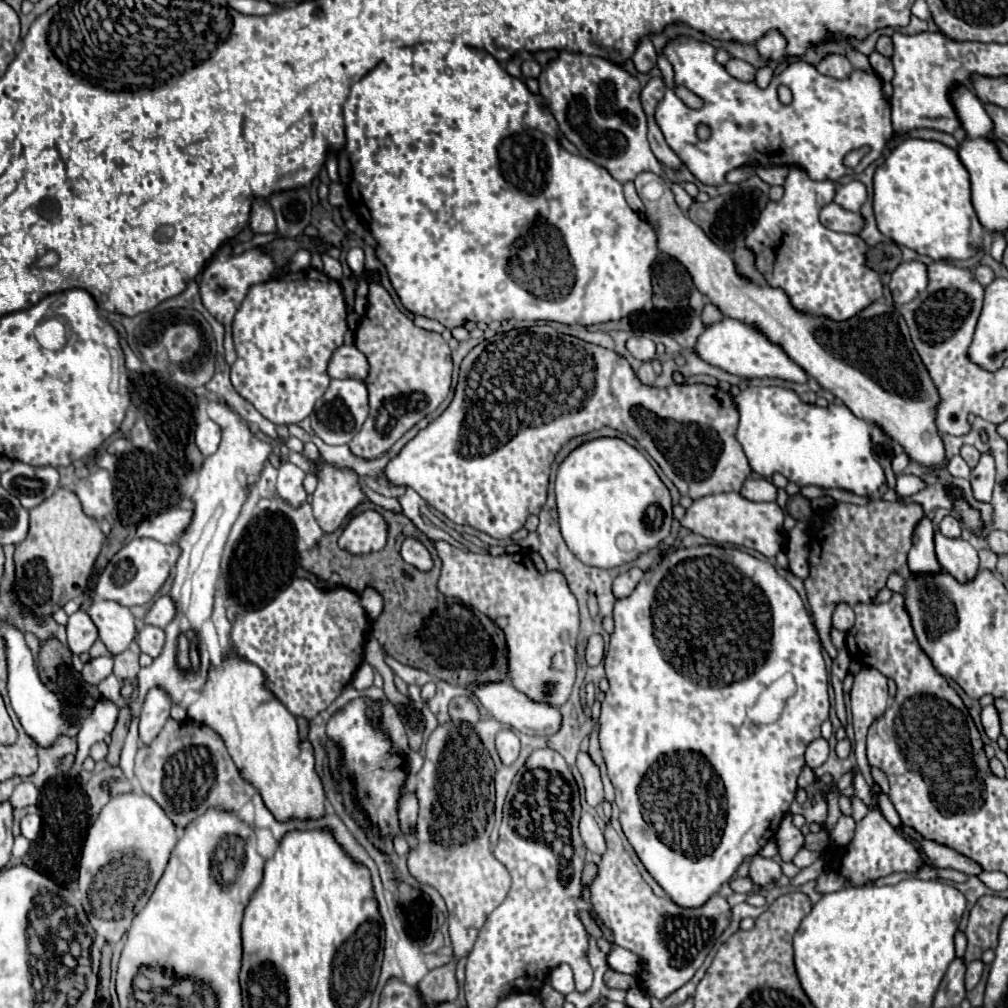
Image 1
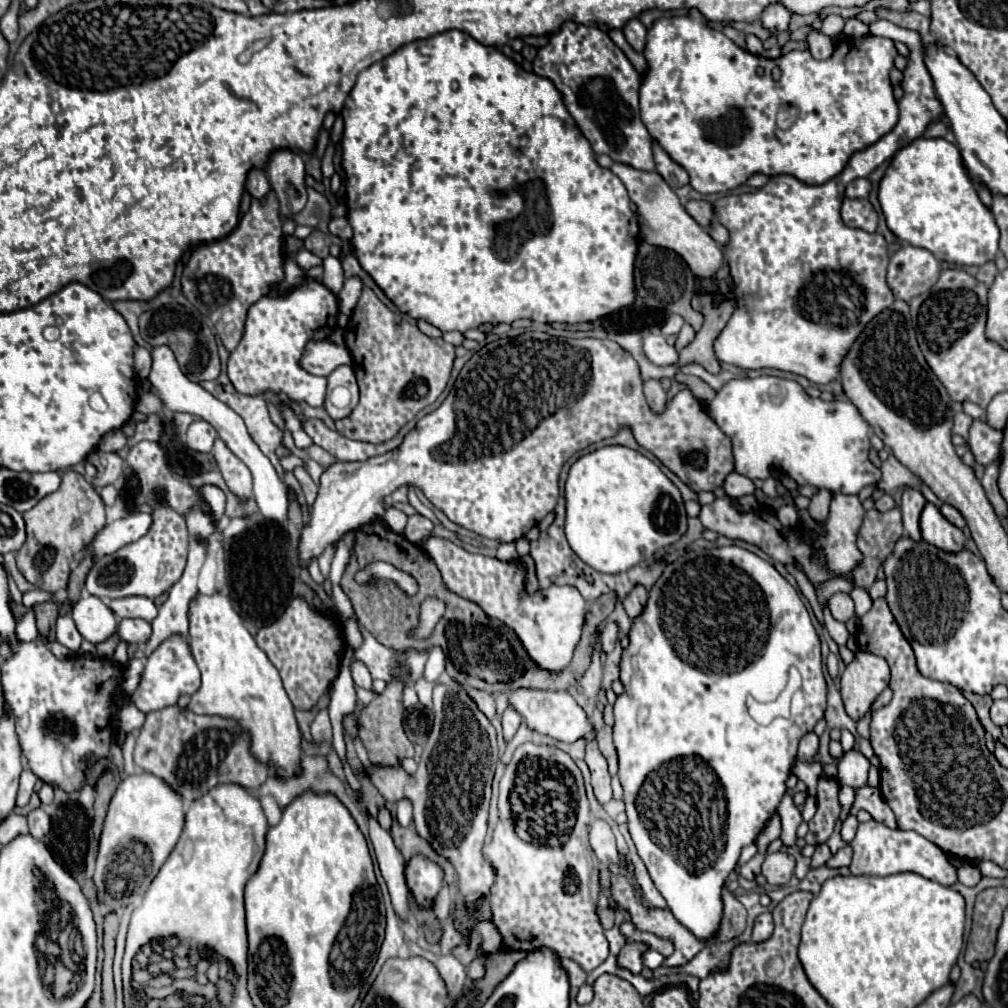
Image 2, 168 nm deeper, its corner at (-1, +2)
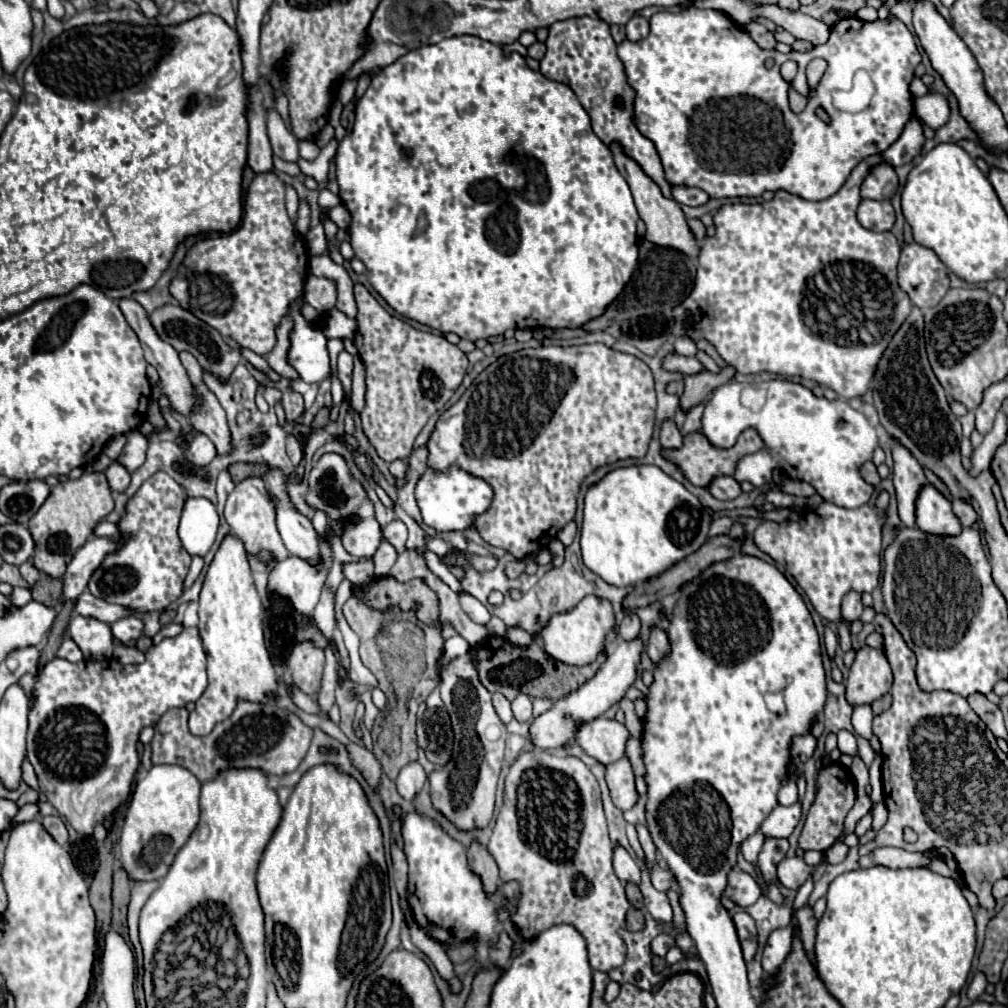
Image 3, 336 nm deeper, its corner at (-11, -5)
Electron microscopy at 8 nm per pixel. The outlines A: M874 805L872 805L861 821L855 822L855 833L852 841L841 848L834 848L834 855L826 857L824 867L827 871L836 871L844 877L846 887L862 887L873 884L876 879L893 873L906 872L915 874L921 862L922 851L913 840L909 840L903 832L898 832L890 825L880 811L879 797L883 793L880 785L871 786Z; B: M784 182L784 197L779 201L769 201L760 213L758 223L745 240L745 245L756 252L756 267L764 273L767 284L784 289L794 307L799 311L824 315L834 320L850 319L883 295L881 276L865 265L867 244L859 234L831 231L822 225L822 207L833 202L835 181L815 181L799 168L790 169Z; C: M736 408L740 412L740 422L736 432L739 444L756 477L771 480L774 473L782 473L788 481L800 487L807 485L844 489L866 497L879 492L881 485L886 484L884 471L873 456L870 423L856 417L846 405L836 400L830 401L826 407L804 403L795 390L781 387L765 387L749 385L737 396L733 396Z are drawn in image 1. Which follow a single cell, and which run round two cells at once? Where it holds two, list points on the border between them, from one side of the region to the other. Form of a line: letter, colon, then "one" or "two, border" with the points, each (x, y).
A: one
B: one
C: one

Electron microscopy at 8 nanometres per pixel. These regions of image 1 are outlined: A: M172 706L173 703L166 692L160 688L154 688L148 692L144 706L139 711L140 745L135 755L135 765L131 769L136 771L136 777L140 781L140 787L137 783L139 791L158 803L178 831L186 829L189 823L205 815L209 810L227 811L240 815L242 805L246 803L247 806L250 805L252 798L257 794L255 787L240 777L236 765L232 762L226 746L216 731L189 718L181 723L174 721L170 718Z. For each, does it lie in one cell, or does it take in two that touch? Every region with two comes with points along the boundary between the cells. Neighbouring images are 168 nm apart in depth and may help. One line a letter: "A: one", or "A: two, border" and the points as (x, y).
A: two, border (169, 717), (149, 743), (140, 745)

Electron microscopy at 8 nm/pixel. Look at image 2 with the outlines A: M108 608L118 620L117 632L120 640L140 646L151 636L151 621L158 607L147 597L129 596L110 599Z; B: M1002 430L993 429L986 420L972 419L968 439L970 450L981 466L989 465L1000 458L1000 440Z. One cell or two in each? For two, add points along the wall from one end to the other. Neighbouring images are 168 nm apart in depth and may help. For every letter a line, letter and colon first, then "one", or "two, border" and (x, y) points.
A: two, border (118, 620), (125, 617), (138, 617), (143, 618), (149, 624)
B: one

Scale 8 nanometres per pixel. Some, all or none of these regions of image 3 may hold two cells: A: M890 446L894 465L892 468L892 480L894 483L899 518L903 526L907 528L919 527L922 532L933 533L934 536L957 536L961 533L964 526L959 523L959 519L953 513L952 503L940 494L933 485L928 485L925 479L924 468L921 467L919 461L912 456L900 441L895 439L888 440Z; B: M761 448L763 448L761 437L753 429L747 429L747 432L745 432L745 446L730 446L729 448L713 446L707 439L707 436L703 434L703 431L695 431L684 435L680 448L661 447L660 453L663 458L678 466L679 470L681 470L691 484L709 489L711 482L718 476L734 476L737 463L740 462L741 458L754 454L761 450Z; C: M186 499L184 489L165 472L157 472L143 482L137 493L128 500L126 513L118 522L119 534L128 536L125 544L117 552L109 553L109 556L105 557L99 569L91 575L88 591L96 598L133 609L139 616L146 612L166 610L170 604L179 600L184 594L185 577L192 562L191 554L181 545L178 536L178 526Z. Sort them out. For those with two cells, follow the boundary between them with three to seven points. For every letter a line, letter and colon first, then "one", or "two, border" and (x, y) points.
A: two, border (927, 485), (917, 493), (916, 497), (915, 522), (917, 526)
B: one
C: one

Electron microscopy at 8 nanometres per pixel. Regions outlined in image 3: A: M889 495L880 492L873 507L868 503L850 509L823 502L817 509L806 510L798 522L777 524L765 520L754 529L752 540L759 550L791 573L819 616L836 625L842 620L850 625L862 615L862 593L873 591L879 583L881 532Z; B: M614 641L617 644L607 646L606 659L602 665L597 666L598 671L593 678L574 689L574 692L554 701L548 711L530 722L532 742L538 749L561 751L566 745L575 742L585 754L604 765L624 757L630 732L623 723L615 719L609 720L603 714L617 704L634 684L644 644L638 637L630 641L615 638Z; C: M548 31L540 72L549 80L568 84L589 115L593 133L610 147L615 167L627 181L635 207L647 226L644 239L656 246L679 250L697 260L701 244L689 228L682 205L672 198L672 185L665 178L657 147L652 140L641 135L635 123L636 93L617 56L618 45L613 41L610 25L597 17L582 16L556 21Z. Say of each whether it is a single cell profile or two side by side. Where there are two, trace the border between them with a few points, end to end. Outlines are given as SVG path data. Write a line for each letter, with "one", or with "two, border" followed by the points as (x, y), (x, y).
A: two, border (861, 593), (851, 590), (842, 598), (839, 608), (840, 614), (844, 619)
B: two, border (602, 715), (587, 722), (581, 722), (575, 728), (575, 741)
C: two, border (609, 146), (615, 142), (653, 180), (664, 194), (671, 197)

